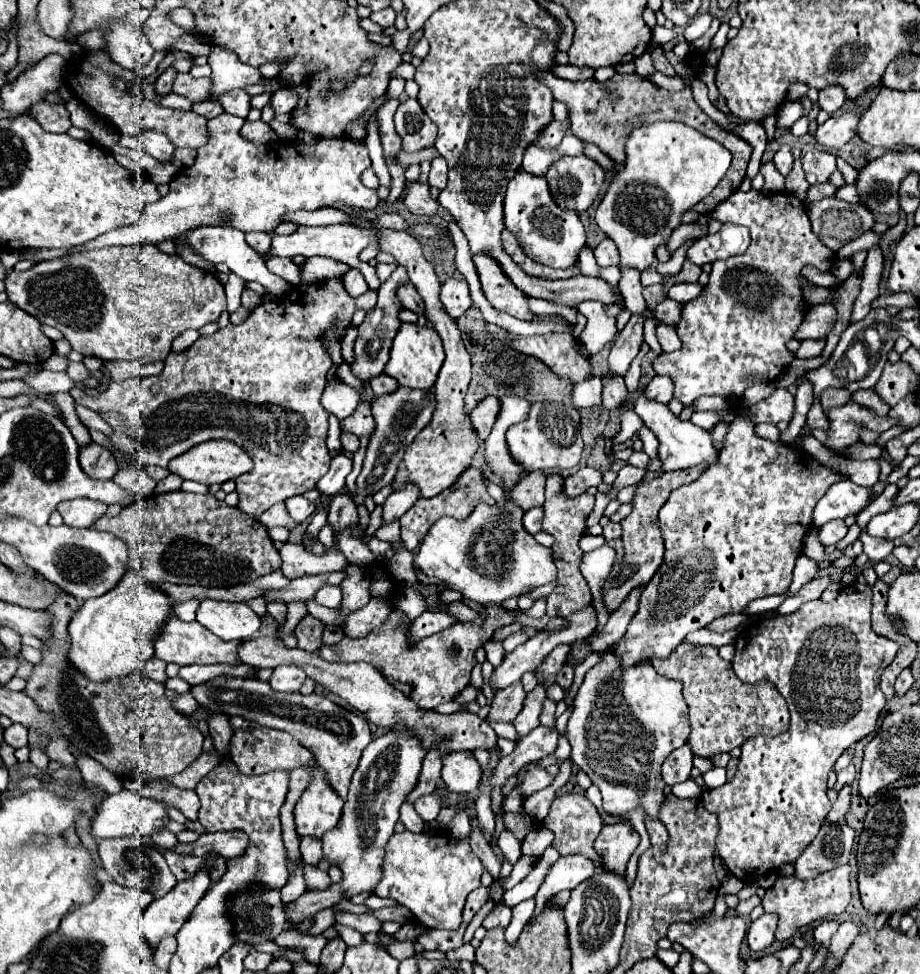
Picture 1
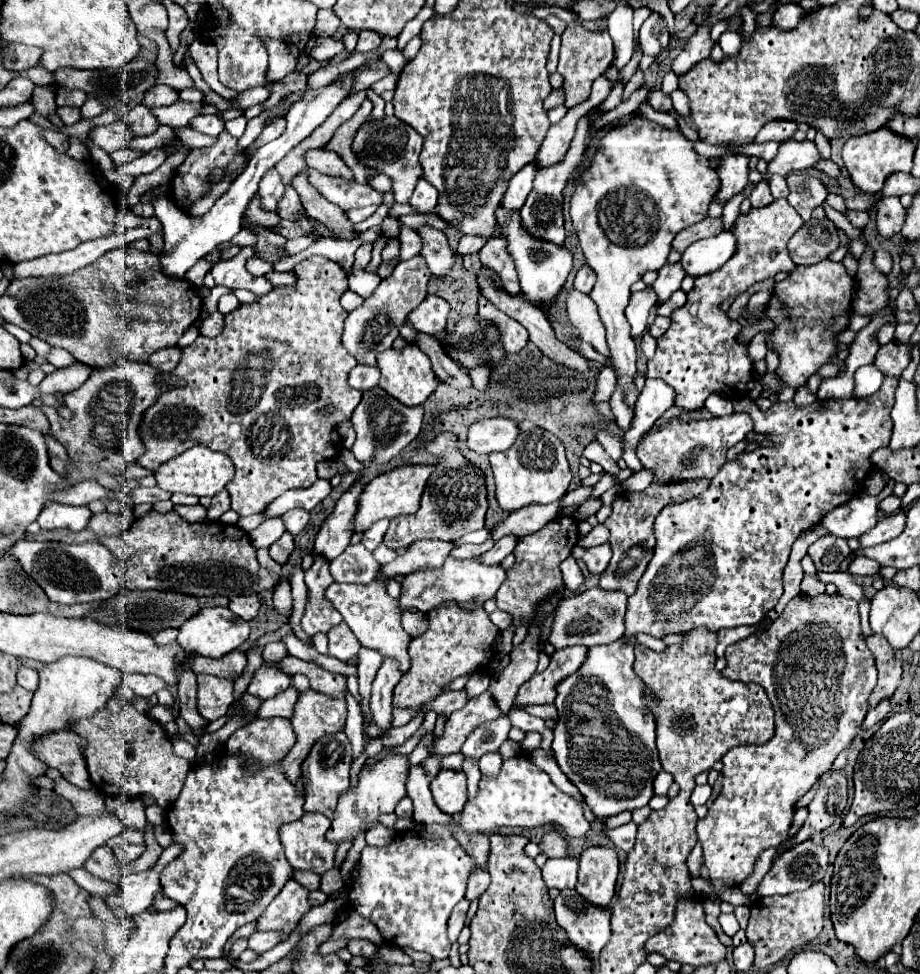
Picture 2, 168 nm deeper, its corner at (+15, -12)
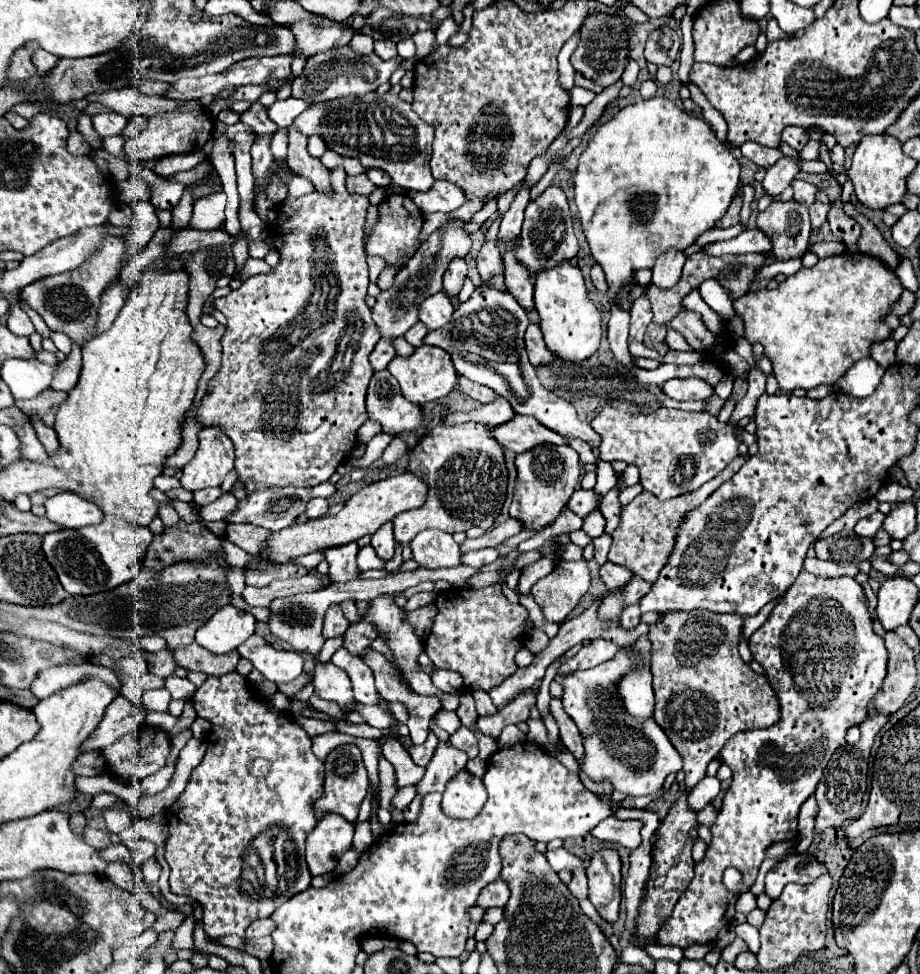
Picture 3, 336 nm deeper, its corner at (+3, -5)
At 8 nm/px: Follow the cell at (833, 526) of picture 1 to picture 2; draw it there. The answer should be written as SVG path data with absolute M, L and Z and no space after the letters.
M825 536L819 538L815 544L809 546L809 556L815 562L817 572L837 572L839 564L851 554L851 548L847 546L847 540L837 536Z

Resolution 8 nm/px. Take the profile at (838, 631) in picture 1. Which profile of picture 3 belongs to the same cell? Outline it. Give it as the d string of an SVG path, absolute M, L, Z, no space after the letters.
M803 571L785 593L783 601L773 609L771 617L751 635L749 649L753 659L765 669L769 683L779 697L781 719L769 729L741 731L721 749L721 761L731 767L733 783L725 793L723 807L711 827L713 843L709 845L705 859L695 865L693 881L689 883L685 895L679 897L669 921L657 933L657 941L661 945L677 945L683 949L691 945L707 945L715 941L723 925L733 921L737 895L727 891L721 883L723 871L727 867L739 869L743 883L751 887L757 879L759 865L765 859L765 849L775 841L793 839L797 835L799 807L815 793L817 781L821 779L829 757L845 743L847 729L865 721L867 705L881 689L887 673L887 649L883 645L883 637L875 635L865 591L853 577L823 579Z

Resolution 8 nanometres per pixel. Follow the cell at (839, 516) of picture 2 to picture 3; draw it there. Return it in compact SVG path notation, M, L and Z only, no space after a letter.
M875 511L875 513L869 515L869 517L863 517L863 519L859 519L857 525L855 525L855 533L861 535L861 537L873 537L873 535L877 533L877 529L881 529L883 519L885 519L885 515L883 515L881 511Z

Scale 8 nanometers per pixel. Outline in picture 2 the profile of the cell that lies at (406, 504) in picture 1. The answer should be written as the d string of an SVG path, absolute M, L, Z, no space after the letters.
M379 520L379 522L375 522L365 534L363 534L363 546L367 548L367 550L375 550L381 542L383 542L383 536L385 536L385 532L387 532L387 526L389 526L389 520Z

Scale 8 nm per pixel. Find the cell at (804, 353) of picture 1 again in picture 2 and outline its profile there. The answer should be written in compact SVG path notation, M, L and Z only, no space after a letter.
M823 260L813 266L797 266L783 282L777 282L775 290L771 294L771 300L765 304L765 308L761 312L751 312L749 308L745 308L745 312L741 314L743 318L753 318L757 322L763 318L769 318L773 322L771 328L775 328L775 330L767 342L767 348L779 354L779 366L777 366L775 374L779 376L783 386L791 386L791 388L805 386L807 380L813 374L817 374L817 370L823 364L831 362L831 358L837 354L837 336L849 326L851 302L853 302L855 292L857 292L857 280L847 274L845 266L841 262Z

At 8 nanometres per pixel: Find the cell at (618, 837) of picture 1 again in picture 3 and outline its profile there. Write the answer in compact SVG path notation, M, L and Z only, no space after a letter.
M601 849L593 853L589 867L589 901L595 905L597 913L615 923L619 917L621 903L621 857L615 849Z

